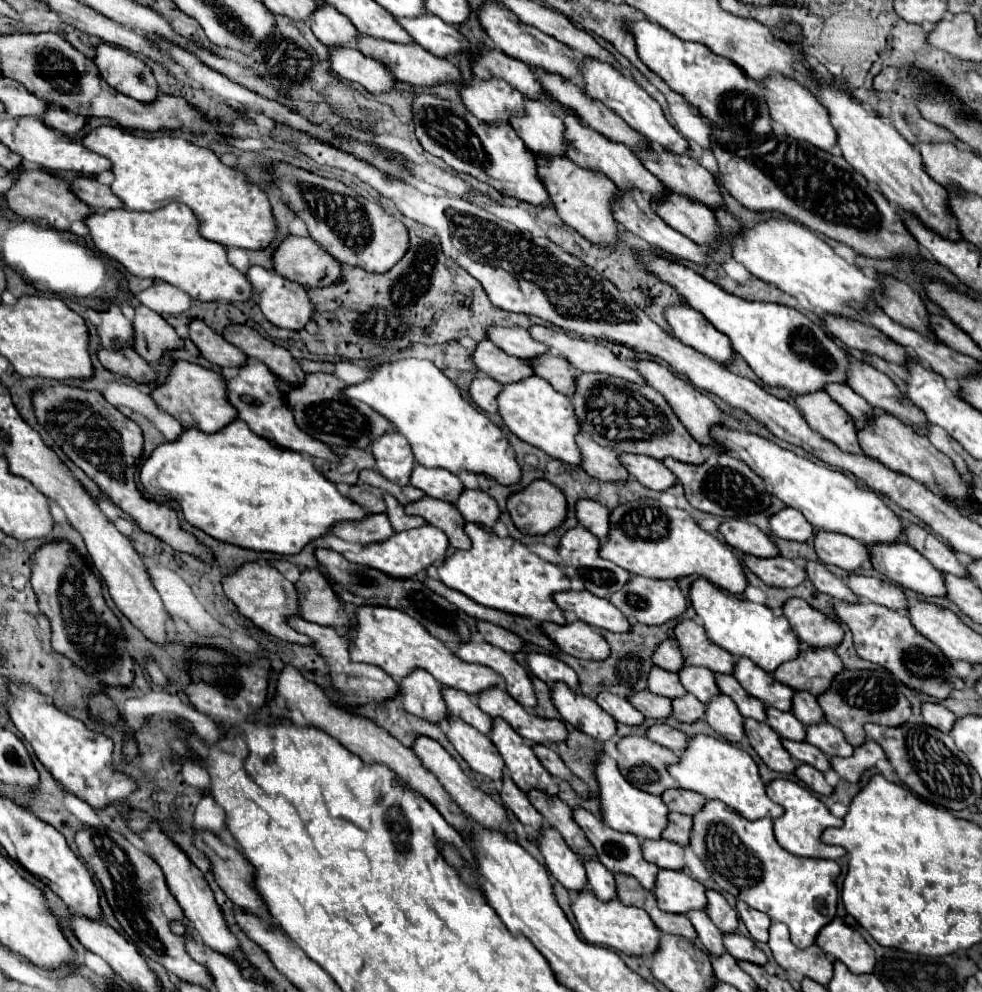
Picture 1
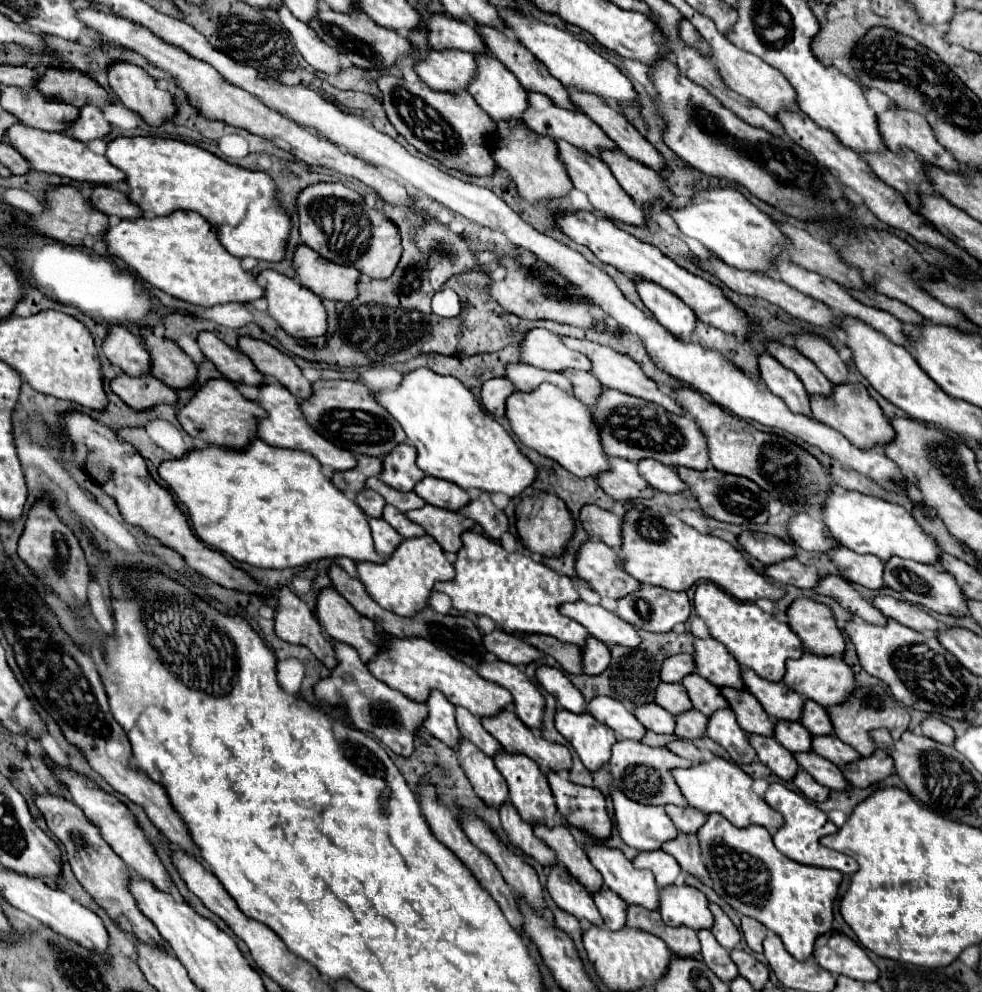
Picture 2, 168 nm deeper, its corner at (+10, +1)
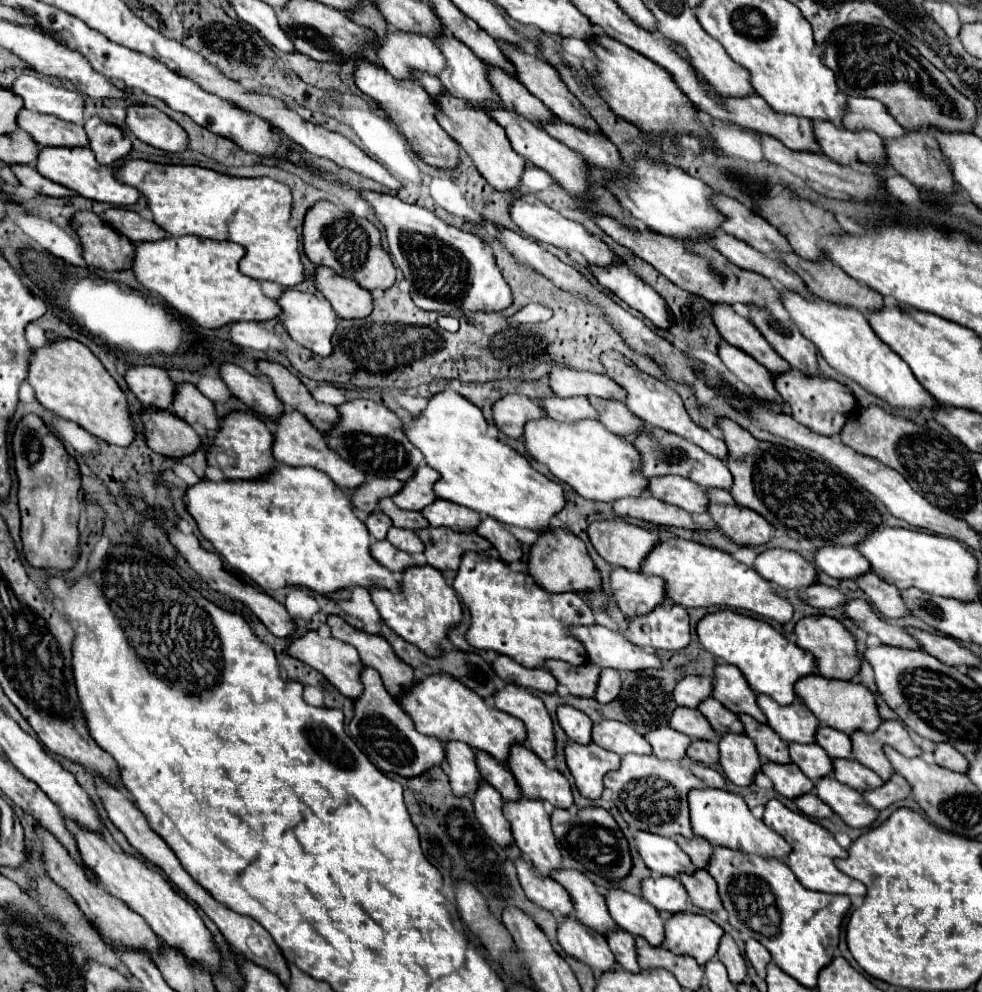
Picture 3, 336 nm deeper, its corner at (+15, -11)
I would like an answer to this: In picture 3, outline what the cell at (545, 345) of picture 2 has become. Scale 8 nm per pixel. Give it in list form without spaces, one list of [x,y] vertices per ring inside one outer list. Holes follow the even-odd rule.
[[[564,364],[552,366],[548,384],[552,386],[554,394],[560,398],[598,396],[598,398],[624,402],[624,396],[626,396],[624,388],[620,388],[620,384],[616,384],[612,378],[604,374],[594,374],[594,372],[578,372]]]

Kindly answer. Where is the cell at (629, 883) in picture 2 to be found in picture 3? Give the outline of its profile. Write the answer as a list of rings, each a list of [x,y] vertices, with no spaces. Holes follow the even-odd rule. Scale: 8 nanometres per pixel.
[[[612,888],[606,894],[606,904],[614,922],[634,938],[644,938],[652,946],[664,944],[664,926],[658,910],[644,898],[638,898],[620,888]]]

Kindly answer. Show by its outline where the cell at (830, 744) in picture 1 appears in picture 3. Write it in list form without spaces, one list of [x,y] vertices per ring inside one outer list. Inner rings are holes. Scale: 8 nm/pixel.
[[[834,760],[834,778],[860,792],[866,792],[868,788],[878,788],[884,782],[880,776],[876,776],[876,772],[856,760]]]

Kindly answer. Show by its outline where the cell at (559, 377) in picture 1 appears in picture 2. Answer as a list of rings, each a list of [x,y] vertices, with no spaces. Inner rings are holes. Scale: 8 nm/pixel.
[[[561,372],[563,376],[567,376],[573,384],[573,396],[577,396],[577,400],[581,400],[587,406],[593,406],[597,396],[601,394],[601,384],[595,380],[595,376],[591,376],[589,372]]]

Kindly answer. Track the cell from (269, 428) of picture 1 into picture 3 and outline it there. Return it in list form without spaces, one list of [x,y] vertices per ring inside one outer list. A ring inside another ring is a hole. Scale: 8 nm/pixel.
[[[292,410],[292,412],[284,412],[278,418],[278,426],[276,426],[276,442],[274,442],[274,458],[284,464],[284,466],[310,466],[316,468],[324,474],[328,474],[344,492],[354,492],[356,488],[360,488],[360,484],[364,484],[366,474],[360,472],[358,468],[354,468],[352,464],[348,464],[344,458],[340,458],[338,452],[332,452],[332,448],[328,448],[328,442],[324,440],[324,434],[314,428],[306,416],[302,416],[300,412]]]

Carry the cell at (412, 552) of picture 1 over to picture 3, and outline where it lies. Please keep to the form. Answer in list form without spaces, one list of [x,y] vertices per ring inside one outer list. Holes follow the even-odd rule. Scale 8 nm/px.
[[[416,566],[404,570],[402,592],[372,588],[370,594],[386,626],[428,656],[440,656],[442,640],[462,622],[462,606],[456,592],[446,584],[442,572],[432,566]]]

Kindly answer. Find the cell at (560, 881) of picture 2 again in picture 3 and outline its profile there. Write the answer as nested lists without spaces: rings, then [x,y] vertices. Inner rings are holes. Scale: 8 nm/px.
[[[574,916],[560,920],[558,942],[570,958],[576,958],[582,964],[588,964],[596,976],[604,972],[612,972],[616,966],[614,954],[610,952],[606,938],[576,922]]]

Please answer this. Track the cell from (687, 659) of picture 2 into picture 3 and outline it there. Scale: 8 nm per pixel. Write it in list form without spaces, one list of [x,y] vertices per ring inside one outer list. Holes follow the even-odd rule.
[[[686,676],[676,684],[674,690],[674,700],[678,706],[686,706],[696,710],[700,702],[712,696],[712,678],[706,676]]]

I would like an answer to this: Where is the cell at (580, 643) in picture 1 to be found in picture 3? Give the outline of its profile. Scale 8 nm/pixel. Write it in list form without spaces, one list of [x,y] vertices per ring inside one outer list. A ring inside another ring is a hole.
[[[602,670],[600,674],[600,684],[598,684],[598,690],[596,690],[596,700],[600,704],[608,704],[612,700],[616,700],[616,696],[620,694],[620,674],[616,670]]]

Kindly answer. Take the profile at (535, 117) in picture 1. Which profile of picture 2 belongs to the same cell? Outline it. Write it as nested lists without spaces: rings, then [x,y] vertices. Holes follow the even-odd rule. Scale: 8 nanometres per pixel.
[[[477,56],[479,76],[473,80],[467,88],[467,92],[477,100],[477,104],[495,120],[495,122],[511,122],[511,120],[523,120],[525,110],[529,108],[529,94],[519,84],[519,80],[495,58],[495,56]]]

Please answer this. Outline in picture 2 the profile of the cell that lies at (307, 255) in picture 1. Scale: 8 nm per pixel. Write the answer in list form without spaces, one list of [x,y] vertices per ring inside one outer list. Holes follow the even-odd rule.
[[[305,244],[295,248],[293,266],[297,282],[321,298],[347,302],[357,296],[359,272],[355,268],[337,266],[331,260],[325,260]]]

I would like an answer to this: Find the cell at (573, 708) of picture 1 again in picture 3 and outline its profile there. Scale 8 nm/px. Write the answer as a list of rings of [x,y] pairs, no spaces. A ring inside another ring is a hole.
[[[596,744],[566,746],[566,762],[576,780],[578,792],[588,800],[598,800],[604,790],[602,778],[620,768],[620,756]]]

